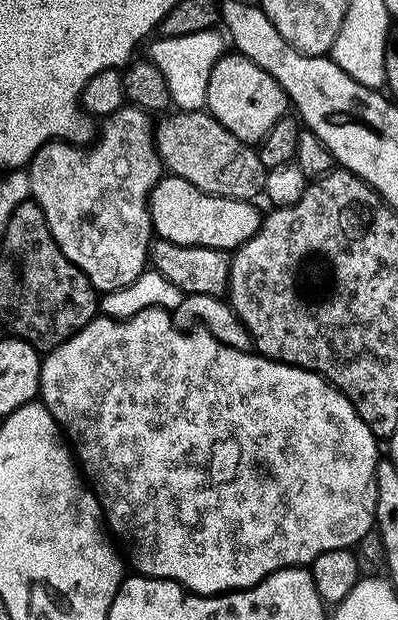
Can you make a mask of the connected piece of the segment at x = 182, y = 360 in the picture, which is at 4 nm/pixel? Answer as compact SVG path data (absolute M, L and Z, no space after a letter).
M146 308L124 320L99 314L84 328L77 330L77 334L61 342L61 346L50 349L41 360L41 403L63 429L82 475L103 507L106 527L121 545L130 567L132 564L135 567L132 569L140 576L176 580L188 592L217 596L251 588L282 568L310 565L312 560L326 551L350 549L358 545L359 539L376 527L375 467L379 465L381 453L380 441L371 433L371 428L365 426L357 410L353 410L349 398L345 398L345 394L341 394L319 373L311 372L308 368L294 368L291 364L282 364L279 360L271 360L251 350L233 350L233 346L217 342L217 338L205 331L200 331L199 336L195 335L182 332L166 308Z

